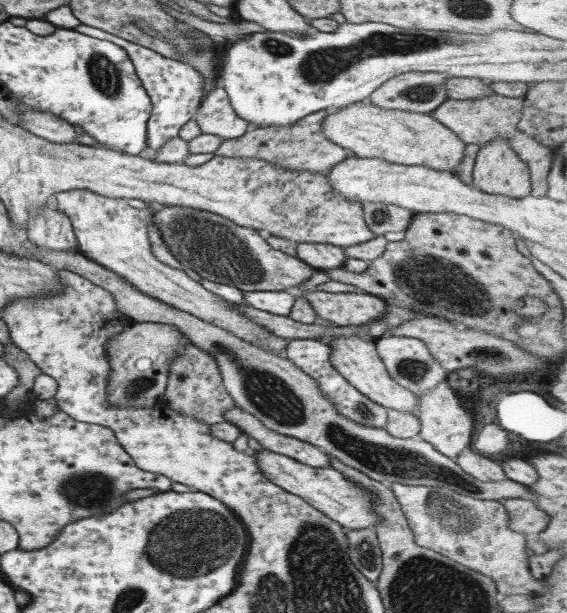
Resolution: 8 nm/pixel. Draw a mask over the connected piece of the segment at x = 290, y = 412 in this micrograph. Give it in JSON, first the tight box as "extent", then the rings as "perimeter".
{"extent":[25,249,533,502],"perimeter":[[[38,249],[37,253],[28,253],[25,257],[39,261],[44,265],[49,265],[53,270],[63,269],[73,272],[87,279],[91,284],[108,291],[113,296],[113,299],[115,299],[117,310],[120,311],[121,315],[125,315],[125,317],[132,322],[159,323],[175,326],[185,339],[189,340],[195,347],[205,350],[205,353],[215,358],[220,371],[219,375],[221,375],[222,385],[225,391],[231,396],[231,399],[233,399],[235,406],[250,413],[253,417],[256,417],[267,429],[279,435],[294,437],[299,441],[310,443],[327,455],[336,457],[342,464],[357,469],[359,473],[366,475],[369,479],[382,482],[386,485],[400,483],[404,487],[442,488],[459,497],[473,498],[474,500],[497,500],[500,502],[504,499],[523,498],[533,501],[533,493],[531,493],[527,487],[523,487],[523,485],[519,485],[519,483],[515,483],[510,479],[505,478],[501,481],[479,481],[467,475],[454,460],[439,453],[436,449],[433,449],[433,446],[426,441],[393,437],[383,428],[365,427],[355,421],[349,421],[347,417],[343,417],[340,413],[336,412],[334,405],[324,397],[324,393],[321,393],[321,390],[319,390],[317,382],[309,378],[306,373],[303,373],[287,358],[266,352],[249,342],[244,342],[231,332],[200,321],[189,313],[174,309],[172,306],[158,301],[158,299],[145,295],[143,292],[127,284],[127,282],[117,274],[100,267],[93,261],[87,260],[79,252]]]}

